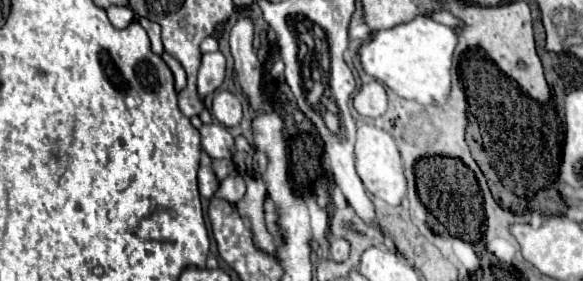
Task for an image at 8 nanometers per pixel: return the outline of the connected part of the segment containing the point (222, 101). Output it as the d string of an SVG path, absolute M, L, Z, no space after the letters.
M215 91L215 95L213 95L213 115L221 125L237 127L241 117L243 117L241 99L237 95L233 95L231 91Z

